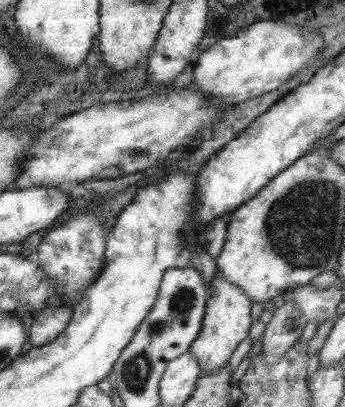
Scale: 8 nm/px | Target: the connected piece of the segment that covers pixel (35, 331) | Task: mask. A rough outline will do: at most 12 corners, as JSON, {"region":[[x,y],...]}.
{"region":[[73,307],[42,309],[29,323],[30,348],[55,342]]}

